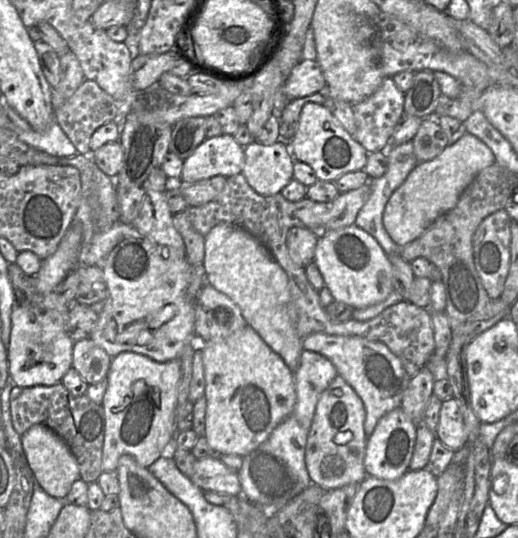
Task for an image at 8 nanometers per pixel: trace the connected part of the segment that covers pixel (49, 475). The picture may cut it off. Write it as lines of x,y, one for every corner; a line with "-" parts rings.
35,424
21,436
21,443
28,464
43,490
52,497
65,498
72,484
80,479
78,463
65,441
47,426

